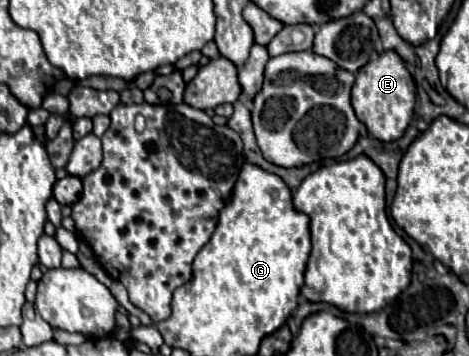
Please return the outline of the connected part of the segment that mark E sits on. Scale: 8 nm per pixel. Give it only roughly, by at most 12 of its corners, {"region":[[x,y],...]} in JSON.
{"region":[[386,50],[356,74],[352,108],[370,136],[404,136],[416,86]]}

